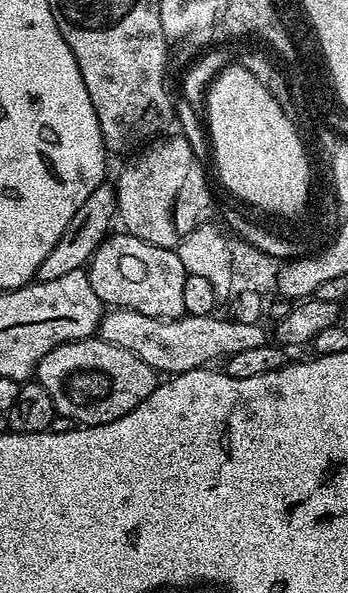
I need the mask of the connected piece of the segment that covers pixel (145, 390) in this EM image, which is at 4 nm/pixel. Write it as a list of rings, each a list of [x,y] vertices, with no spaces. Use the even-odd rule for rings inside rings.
[[[90,338],[55,346],[37,363],[35,380],[51,394],[58,417],[66,416],[77,426],[88,426],[115,422],[115,418],[131,414],[147,394],[156,390],[159,376],[131,351],[100,338]]]

